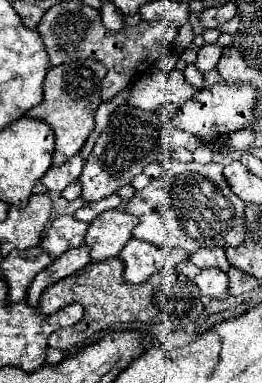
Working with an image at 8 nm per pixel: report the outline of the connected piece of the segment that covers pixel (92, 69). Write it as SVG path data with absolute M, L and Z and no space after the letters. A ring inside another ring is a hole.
M75 60L55 66L45 78L45 98L39 106L31 108L27 116L45 120L55 132L55 158L53 164L63 164L67 158L77 154L85 144L87 136L95 130L95 110L101 104L101 82L105 78L105 66L95 60Z

